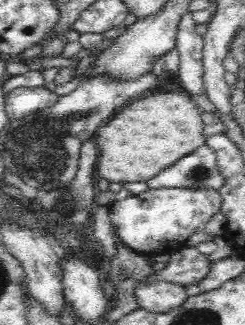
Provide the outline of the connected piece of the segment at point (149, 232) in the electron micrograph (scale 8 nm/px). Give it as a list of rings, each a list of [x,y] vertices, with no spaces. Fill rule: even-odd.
[[[149,189],[138,196],[131,195],[126,199],[114,201],[109,206],[111,224],[115,225],[117,235],[126,244],[138,253],[144,255],[162,255],[185,247],[184,242],[197,232],[204,232],[207,222],[221,211],[222,199],[218,191],[214,189]]]

